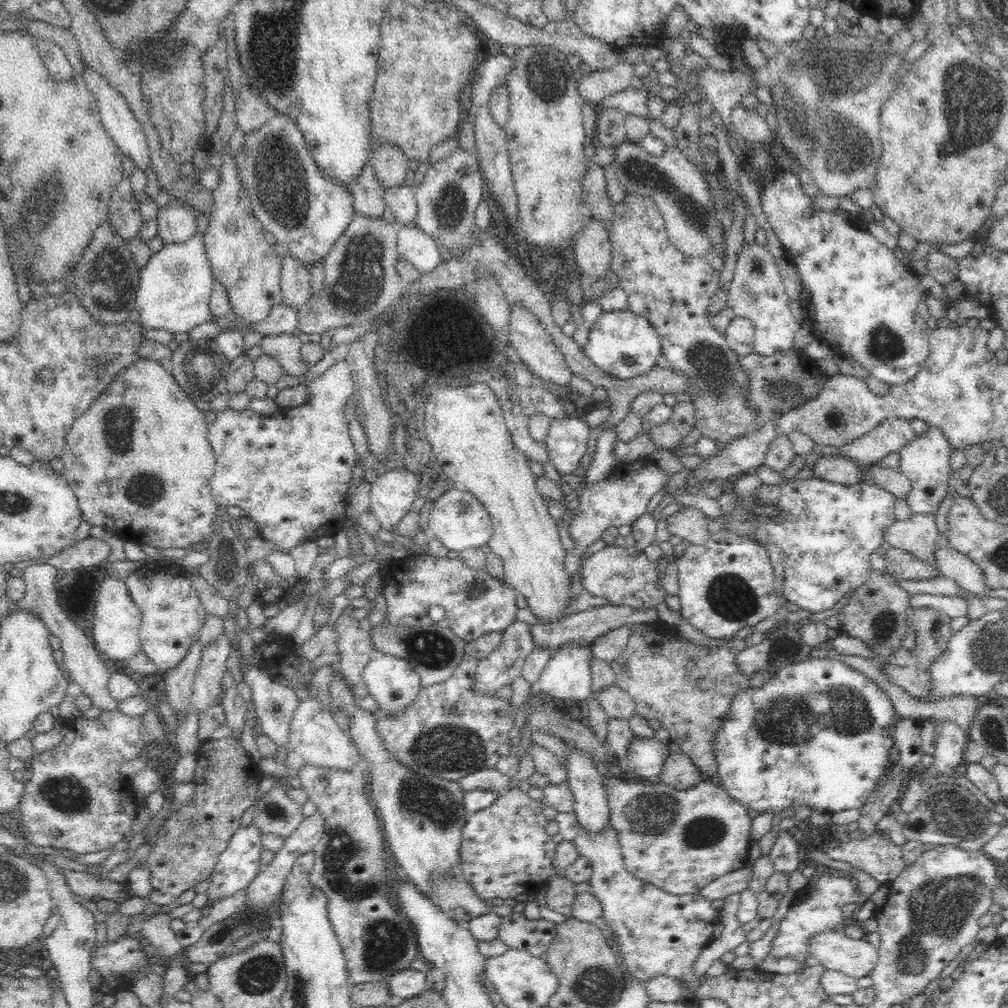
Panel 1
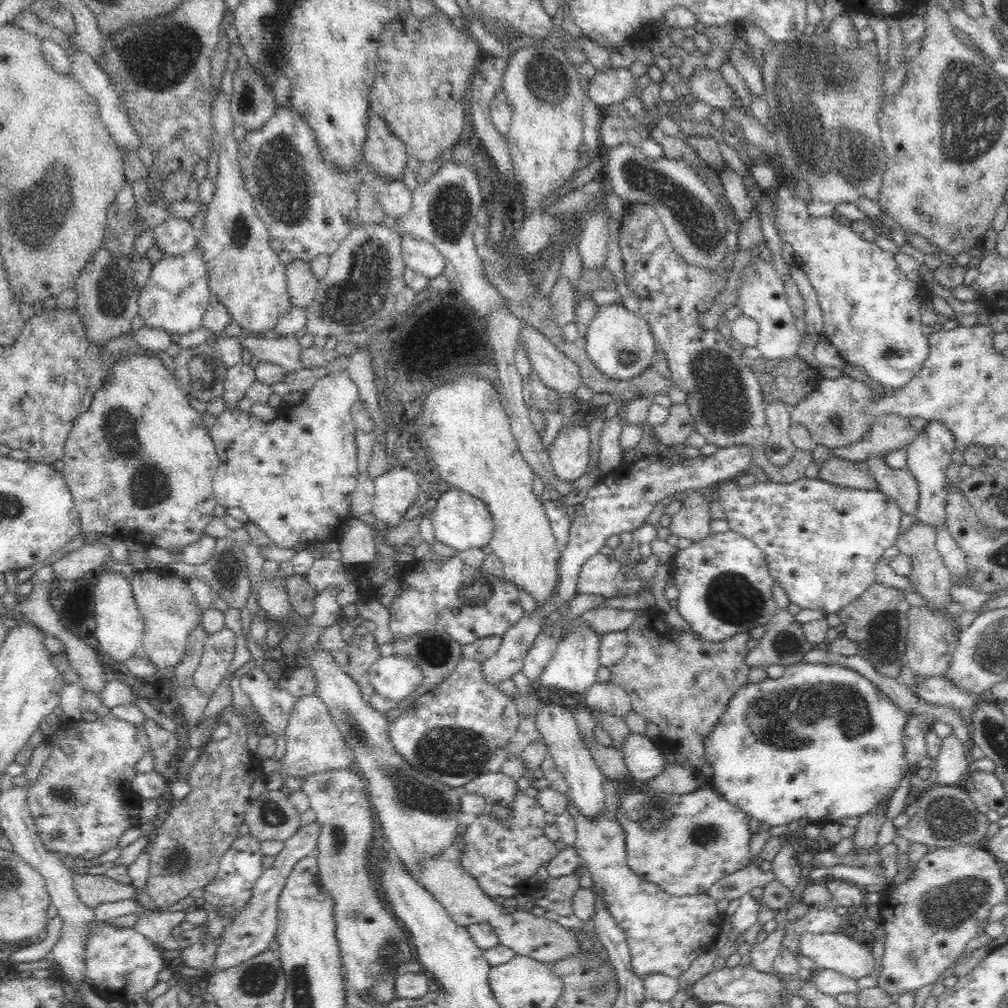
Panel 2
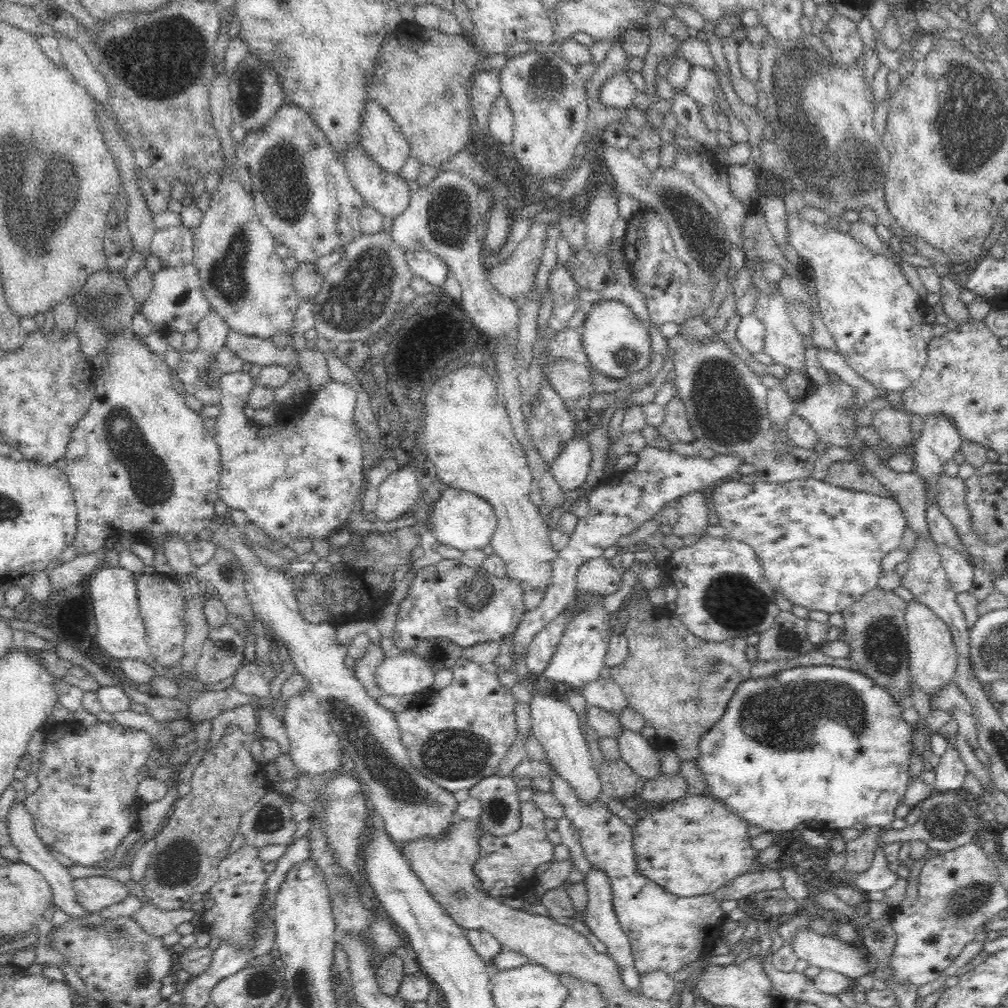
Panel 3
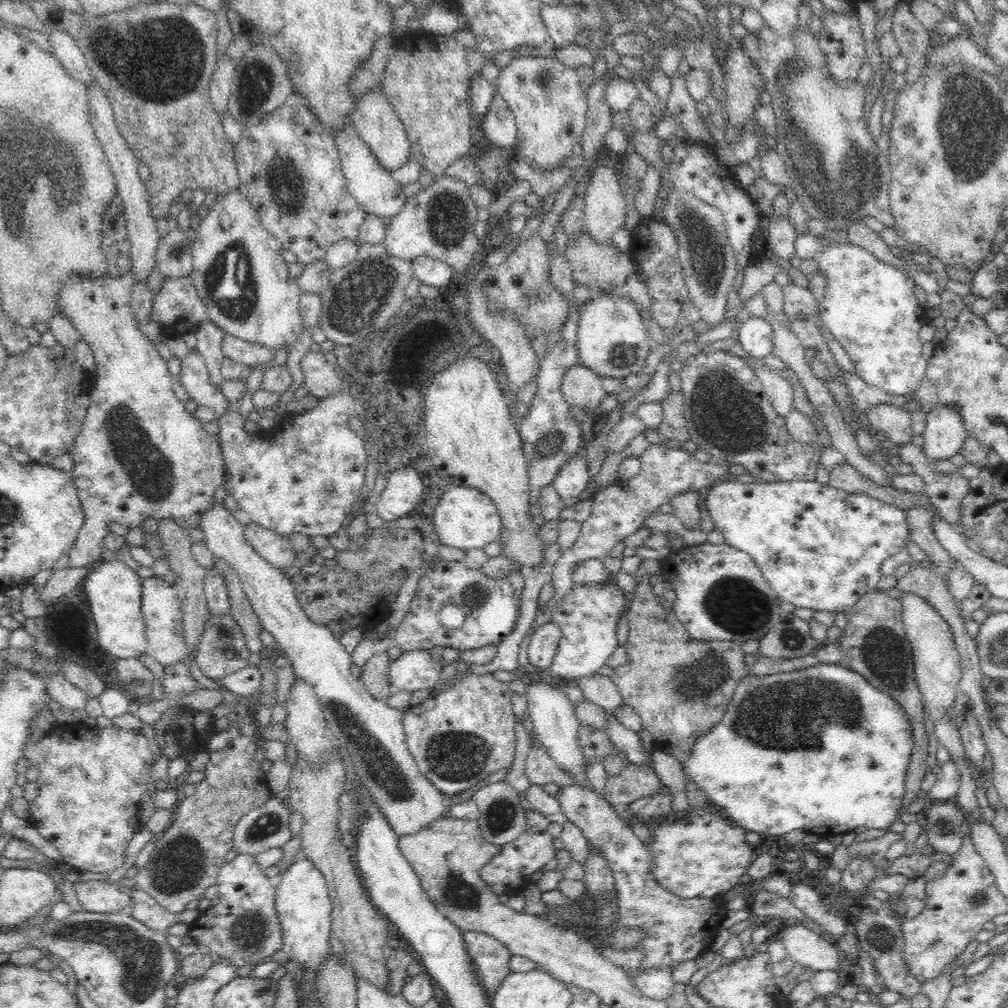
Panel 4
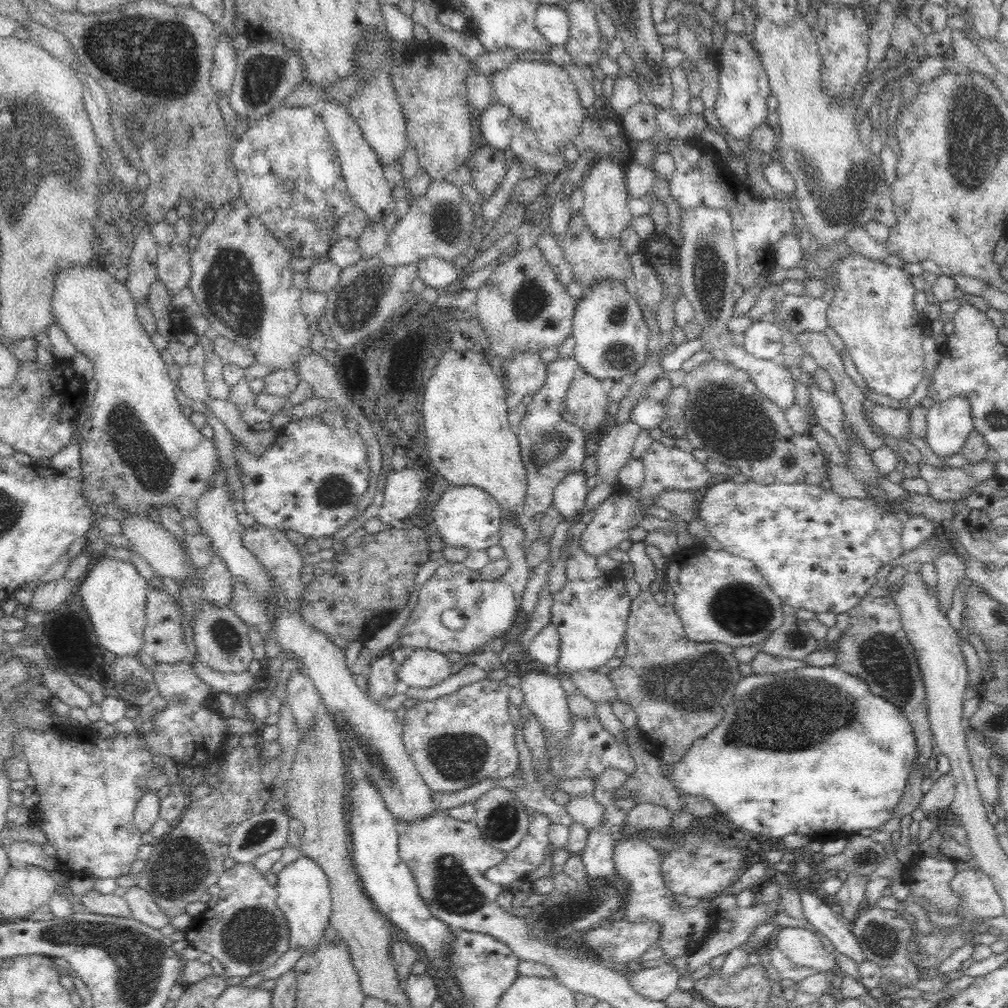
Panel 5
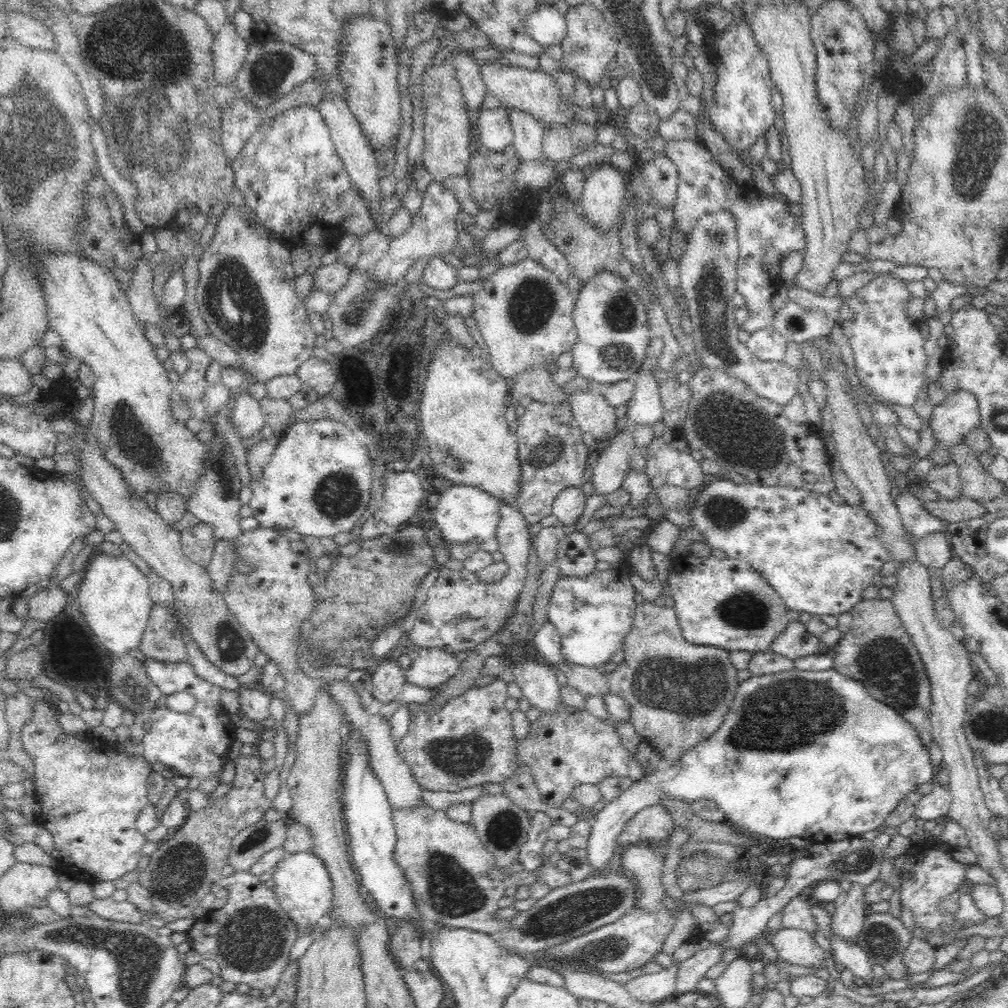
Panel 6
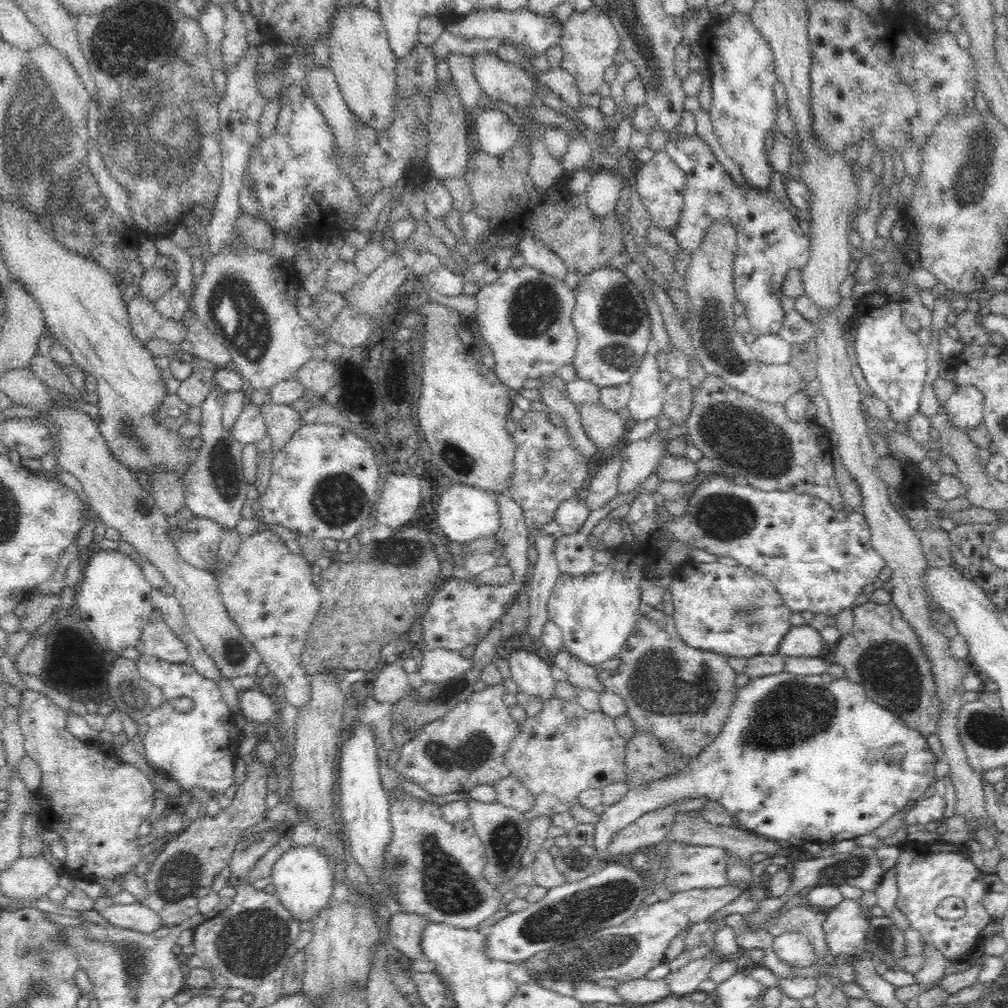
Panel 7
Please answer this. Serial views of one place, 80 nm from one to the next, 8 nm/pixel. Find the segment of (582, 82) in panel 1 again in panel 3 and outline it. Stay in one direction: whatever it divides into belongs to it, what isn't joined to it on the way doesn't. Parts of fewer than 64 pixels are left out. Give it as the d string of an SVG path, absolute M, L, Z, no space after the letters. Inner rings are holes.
M619 71L602 85L600 100L608 108L625 110L632 107L637 91L626 73Z

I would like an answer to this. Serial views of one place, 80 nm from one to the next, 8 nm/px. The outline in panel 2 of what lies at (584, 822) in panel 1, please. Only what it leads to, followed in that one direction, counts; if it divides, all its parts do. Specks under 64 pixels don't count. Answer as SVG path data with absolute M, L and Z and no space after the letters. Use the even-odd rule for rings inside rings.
M540 701L534 715L534 724L538 733L540 733L540 737L542 737L542 742L548 749L548 754L556 765L556 769L567 780L573 805L581 814L592 818L606 812L604 789L602 788L602 784L605 782L604 777L600 773L592 753L583 741L584 737L580 734L570 707L557 702Z

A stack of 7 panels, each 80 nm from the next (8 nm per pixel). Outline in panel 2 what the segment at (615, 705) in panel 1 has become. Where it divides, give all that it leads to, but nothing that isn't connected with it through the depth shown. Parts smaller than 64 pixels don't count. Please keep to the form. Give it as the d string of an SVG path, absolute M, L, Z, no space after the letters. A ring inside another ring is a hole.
M596 682L584 694L585 703L591 710L621 717L631 711L628 693L614 682Z

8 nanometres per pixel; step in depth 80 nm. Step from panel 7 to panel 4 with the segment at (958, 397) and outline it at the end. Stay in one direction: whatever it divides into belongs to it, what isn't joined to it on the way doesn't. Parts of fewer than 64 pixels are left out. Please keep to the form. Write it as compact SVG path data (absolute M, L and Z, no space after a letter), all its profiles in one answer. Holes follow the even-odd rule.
M938 405L927 413L928 424L922 436L924 455L932 464L959 454L969 436L958 405Z

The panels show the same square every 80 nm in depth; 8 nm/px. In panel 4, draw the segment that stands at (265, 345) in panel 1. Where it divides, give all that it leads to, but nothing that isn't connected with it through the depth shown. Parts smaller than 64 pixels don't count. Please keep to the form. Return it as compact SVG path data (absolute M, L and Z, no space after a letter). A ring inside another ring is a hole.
M230 335L222 336L220 351L222 351L224 358L251 368L258 366L258 364L264 364L272 358L272 353L268 349Z

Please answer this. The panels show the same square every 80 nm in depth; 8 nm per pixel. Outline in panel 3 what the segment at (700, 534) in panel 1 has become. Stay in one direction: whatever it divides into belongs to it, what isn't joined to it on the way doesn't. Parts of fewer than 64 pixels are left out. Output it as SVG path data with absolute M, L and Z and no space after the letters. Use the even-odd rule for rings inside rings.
M702 491L686 494L677 499L674 504L678 520L672 529L672 534L681 539L688 535L699 535L707 530L708 496Z

